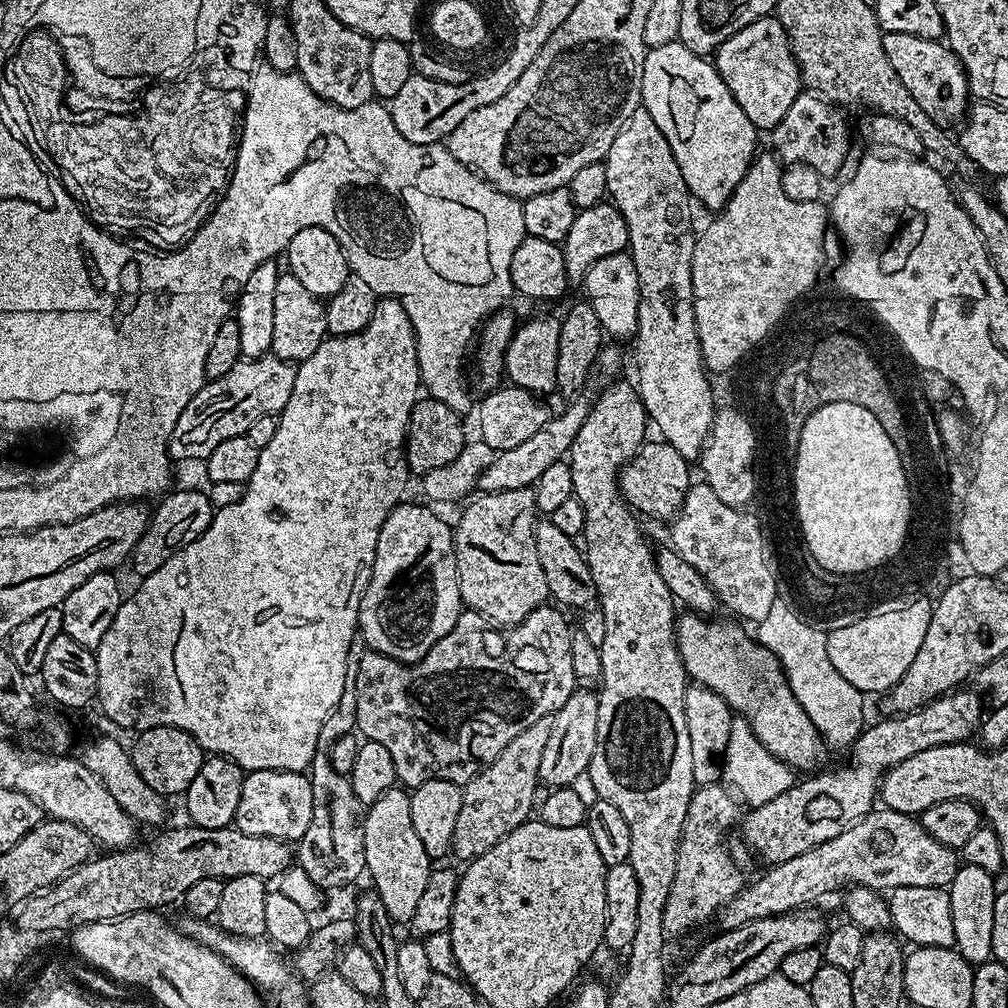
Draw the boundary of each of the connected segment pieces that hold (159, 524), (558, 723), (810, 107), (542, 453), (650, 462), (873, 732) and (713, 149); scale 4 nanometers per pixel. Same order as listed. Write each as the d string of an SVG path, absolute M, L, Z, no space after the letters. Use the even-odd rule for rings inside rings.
M196 488L169 491L160 502L156 509L154 507L151 509L146 530L142 538L138 538L138 546L134 546L130 557L130 565L132 564L133 570L140 578L154 574L154 570L158 570L158 566L163 566L166 558L170 558L175 552L199 538L210 526L214 515L207 491L199 492Z
M577 688L565 705L552 717L549 741L542 752L539 778L551 788L569 787L573 780L585 775L597 746L599 695L588 688Z
M811 90L801 91L798 98L794 98L794 103L791 104L790 110L786 110L786 115L782 118L782 122L778 122L778 126L771 129L770 136L772 136L771 151L784 164L805 164L810 166L813 170L818 170L821 178L829 178L844 163L848 160L848 151L852 148L852 136L848 133L848 124L844 121L844 116L837 105L827 101L823 96L816 95Z
M580 394L571 401L572 404L565 412L553 415L530 438L527 442L522 442L514 446L514 450L506 450L496 455L489 468L480 476L478 488L481 493L501 492L502 490L518 490L519 488L532 488L538 478L542 478L542 473L554 466L554 462L565 459L568 451L572 449L574 438L578 438L578 430L582 430L582 422L586 422L588 411L592 409L592 400L587 395Z
M656 438L653 444L652 441L645 442L634 454L634 458L620 469L620 494L641 517L649 516L652 520L671 521L672 517L679 512L690 487L688 468L690 468L689 460L682 458L682 454L678 454L674 446L665 444L663 439Z
M956 690L931 700L917 712L892 714L887 717L889 720L869 723L850 745L848 761L841 768L832 768L829 772L817 771L793 784L786 794L778 794L778 798L770 798L770 802L749 809L742 818L745 840L771 866L796 858L814 846L837 837L854 821L873 811L880 794L880 784L888 769L898 766L898 762L906 762L906 758L914 758L914 754L922 754L922 750L963 744L971 741L972 735L977 735L986 716L985 701L979 691L964 691Z
M679 39L649 47L642 66L642 106L654 118L654 126L666 134L693 201L711 210L725 208L758 155L758 129L734 102L715 63L694 54Z

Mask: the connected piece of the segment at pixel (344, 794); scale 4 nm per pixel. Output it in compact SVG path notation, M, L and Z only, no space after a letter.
M363 639L350 642L350 650L346 658L346 686L342 686L342 698L338 698L338 706L330 710L326 722L322 722L322 730L318 730L318 746L312 759L310 769L310 794L314 794L314 808L311 820L302 839L296 846L297 865L306 871L319 888L330 892L332 888L340 888L356 881L365 873L365 826L364 813L366 806L361 803L358 794L354 794L354 786L349 777L338 774L330 762L330 750L342 734L350 734L356 728L358 714L358 658L366 651Z

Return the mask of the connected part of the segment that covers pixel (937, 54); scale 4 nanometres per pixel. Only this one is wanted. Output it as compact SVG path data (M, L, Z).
M884 32L884 49L886 58L890 58L890 66L894 66L894 74L898 74L898 78L902 78L902 86L906 86L906 90L910 90L910 94L914 94L918 106L922 106L922 110L926 110L926 114L930 114L930 118L934 118L941 126L948 126L951 125L951 120L958 119L957 121L959 121L969 111L968 75L964 72L964 64L952 53L952 49L948 47L947 43L918 38L914 34Z

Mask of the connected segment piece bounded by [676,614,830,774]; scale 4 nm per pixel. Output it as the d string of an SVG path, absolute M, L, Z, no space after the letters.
M699 614L685 615L681 615L676 622L676 648L680 651L684 670L689 677L703 688L714 690L714 694L723 698L733 713L747 720L758 742L762 742L762 746L766 746L766 750L770 750L770 754L778 757L783 764L788 764L800 774L808 774L819 769L823 765L820 763L827 758L828 752L830 753L829 745L825 744L823 736L806 714L806 710L802 710L798 698L794 698L784 674L784 667L780 665L780 659L749 633L748 637L739 628L741 625L731 619L710 620L714 618L705 618Z

